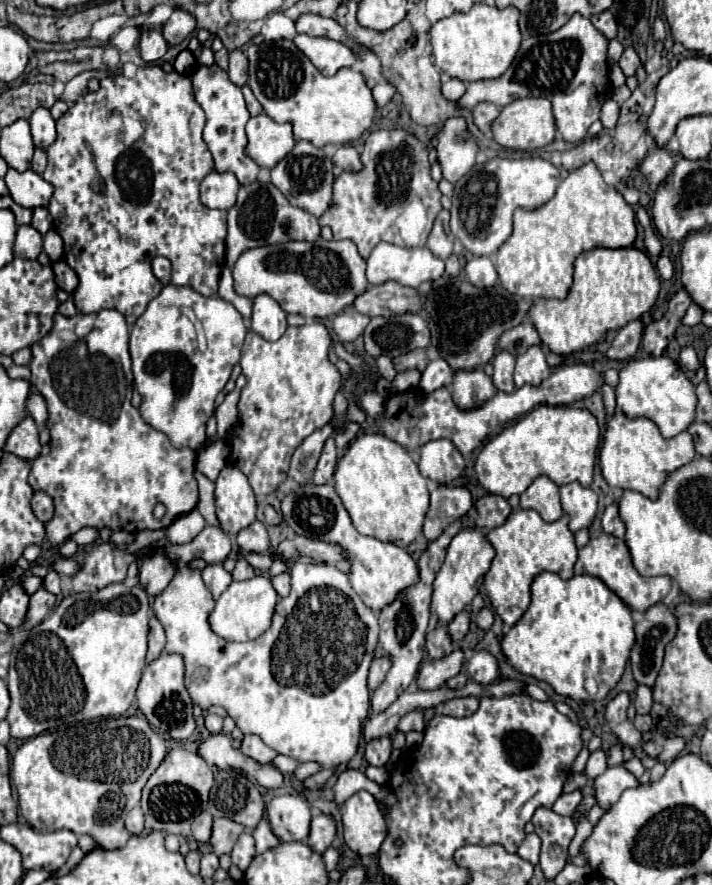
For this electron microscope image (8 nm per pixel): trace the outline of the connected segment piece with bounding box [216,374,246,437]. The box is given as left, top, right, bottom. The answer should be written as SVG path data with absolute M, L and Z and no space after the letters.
M241 374L236 380L236 389L232 393L226 395L224 403L216 409L216 419L218 419L218 429L216 429L216 437L226 437L228 431L236 425L238 421L238 402L236 402L236 395L240 393L242 385L246 383L244 375Z

